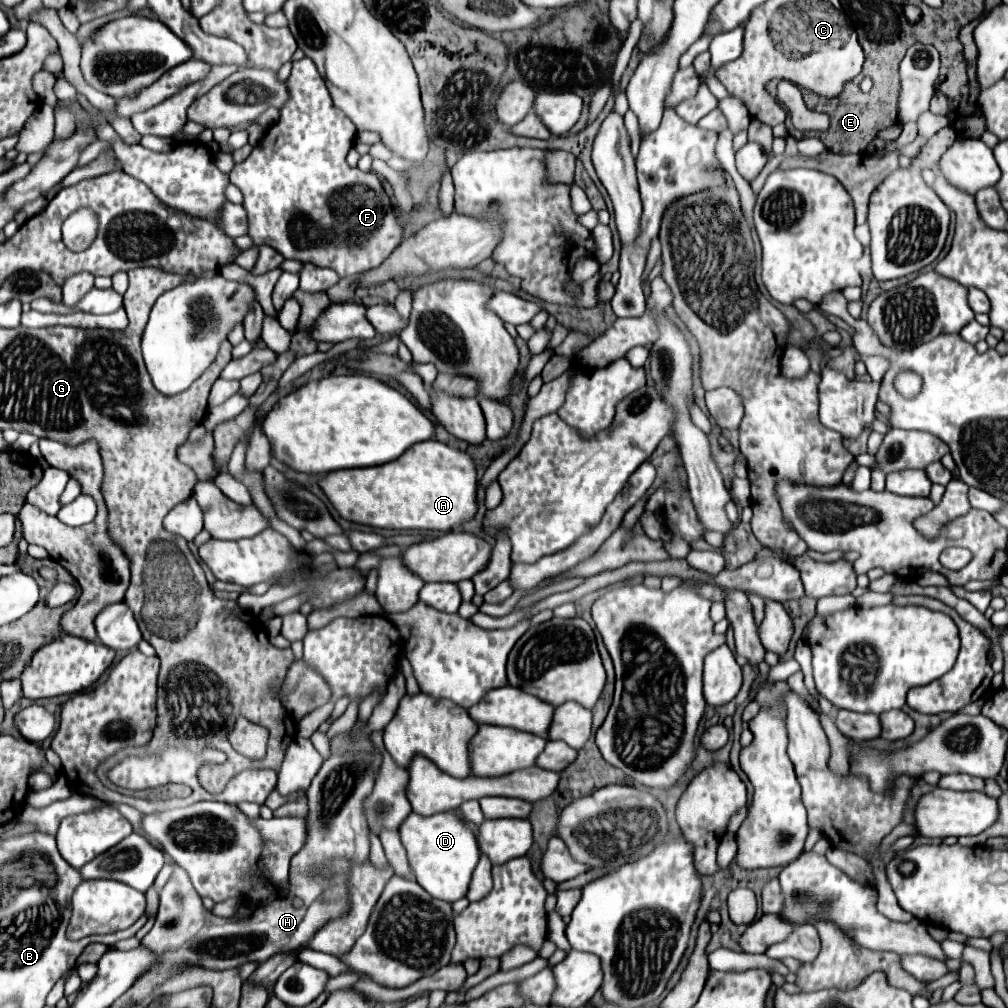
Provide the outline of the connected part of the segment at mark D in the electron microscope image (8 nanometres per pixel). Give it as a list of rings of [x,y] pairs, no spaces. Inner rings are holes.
[[[412,812],[400,826],[400,838],[408,852],[408,862],[416,882],[430,896],[448,902],[456,902],[466,896],[472,872],[476,870],[480,858],[480,848],[474,834],[460,818],[456,818],[452,812],[440,812],[434,816],[420,816]]]

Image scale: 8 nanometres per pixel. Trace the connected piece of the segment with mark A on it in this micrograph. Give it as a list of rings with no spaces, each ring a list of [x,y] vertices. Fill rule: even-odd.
[[[438,440],[414,444],[398,460],[392,460],[384,466],[330,472],[326,474],[326,478],[322,478],[320,486],[342,518],[356,522],[356,524],[372,526],[372,528],[450,532],[462,526],[464,522],[474,520],[478,512],[478,500],[476,500],[478,480],[476,480],[476,464],[472,456],[458,448],[450,448],[448,444],[442,444]]]

